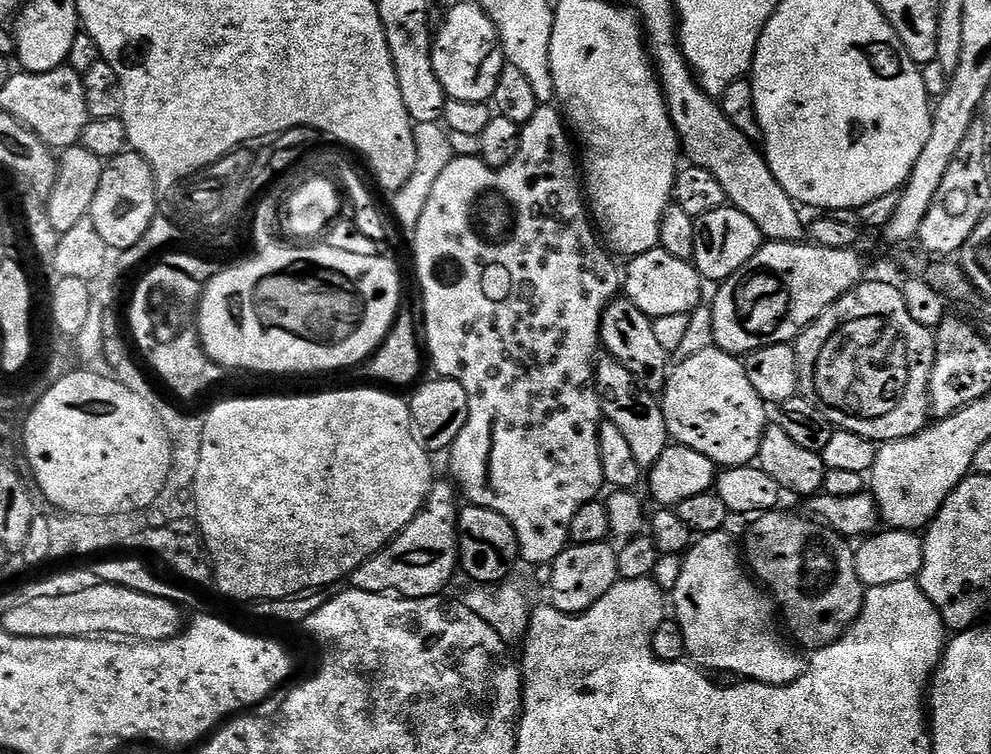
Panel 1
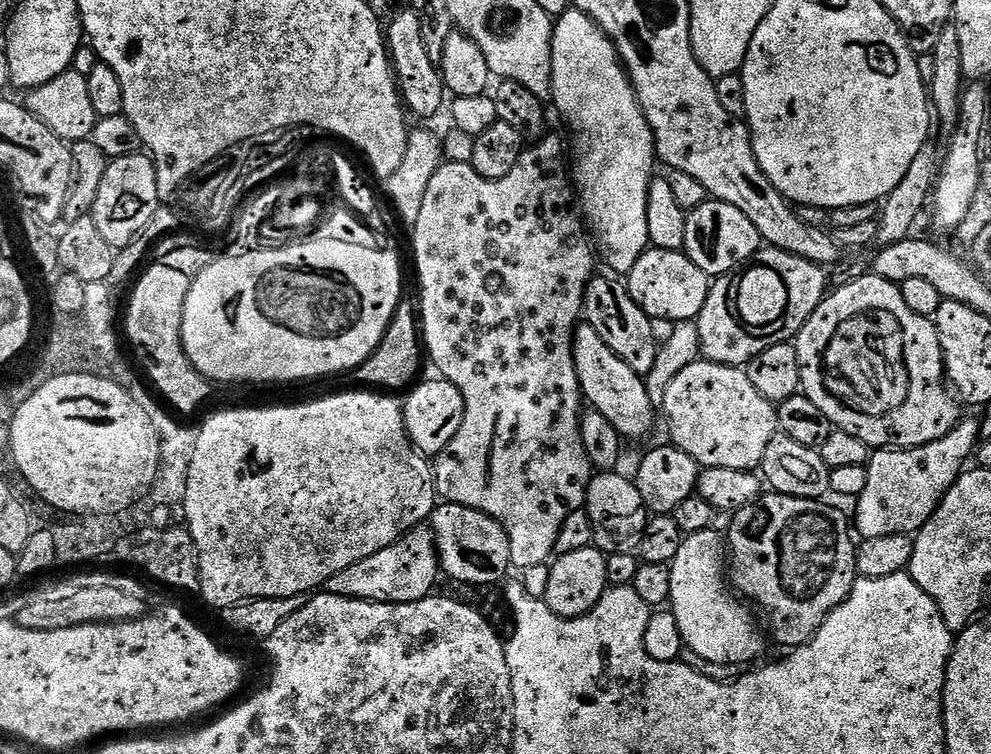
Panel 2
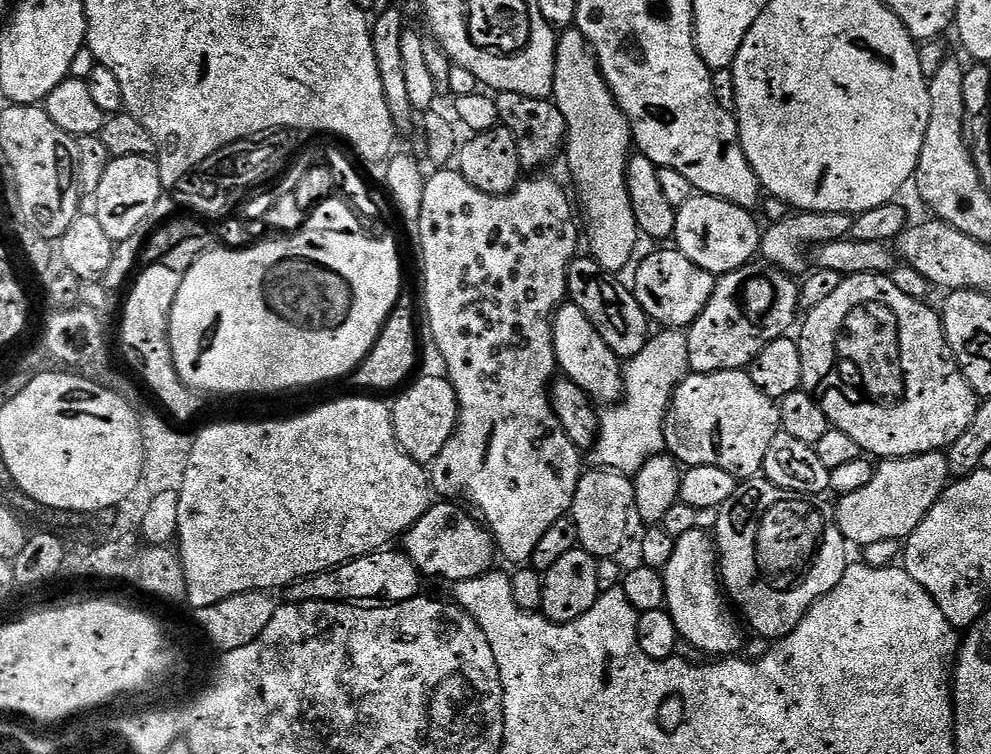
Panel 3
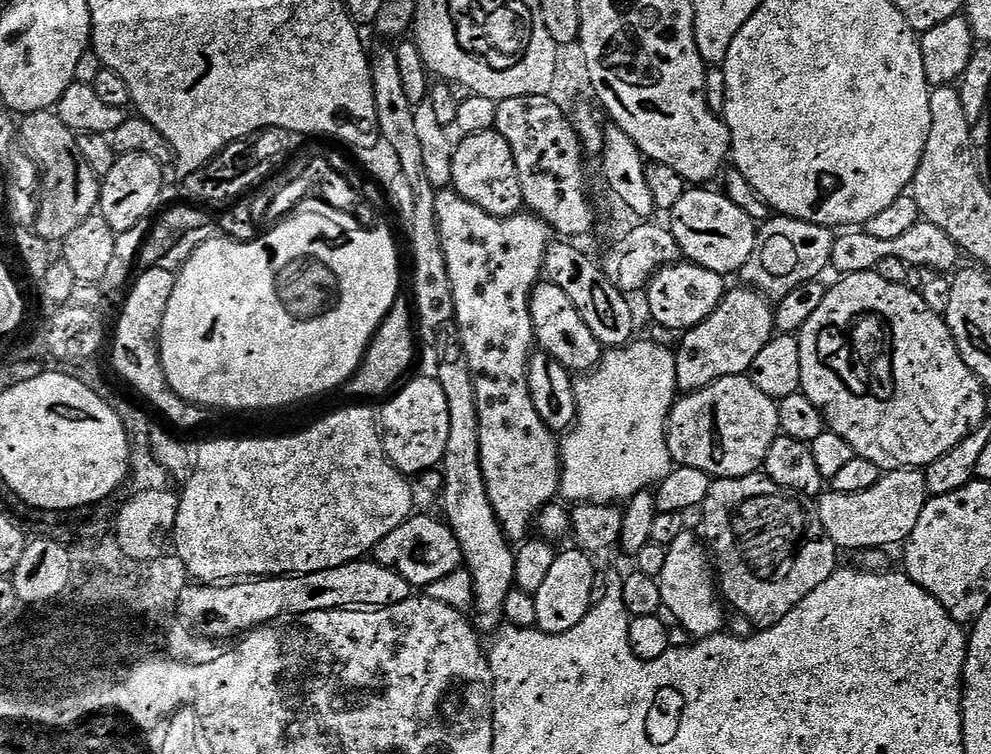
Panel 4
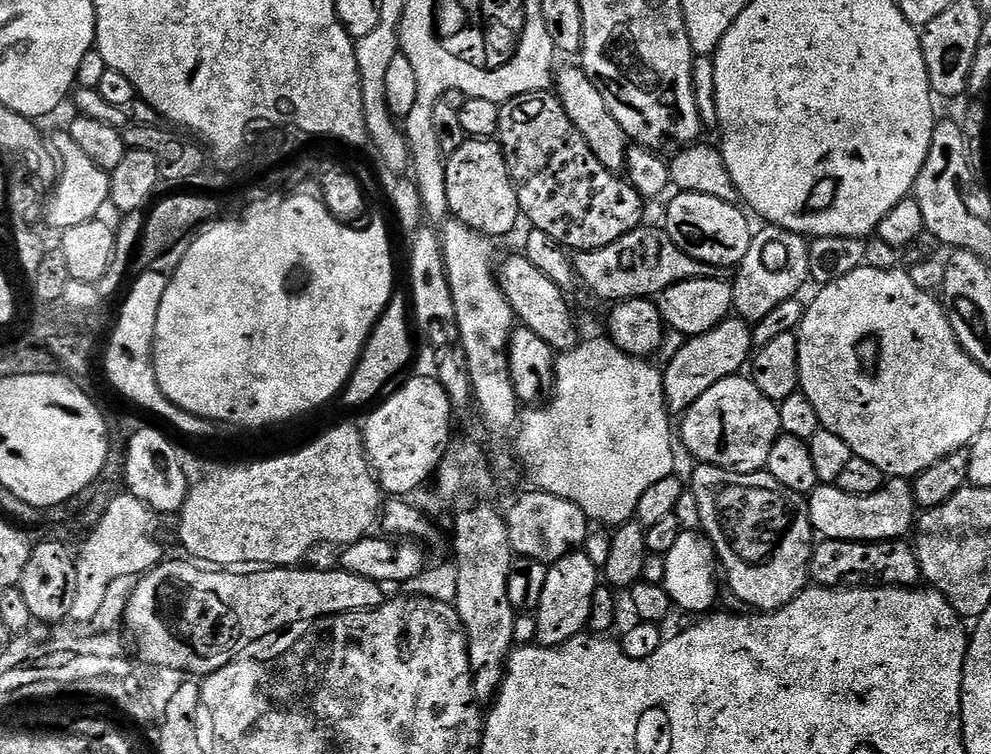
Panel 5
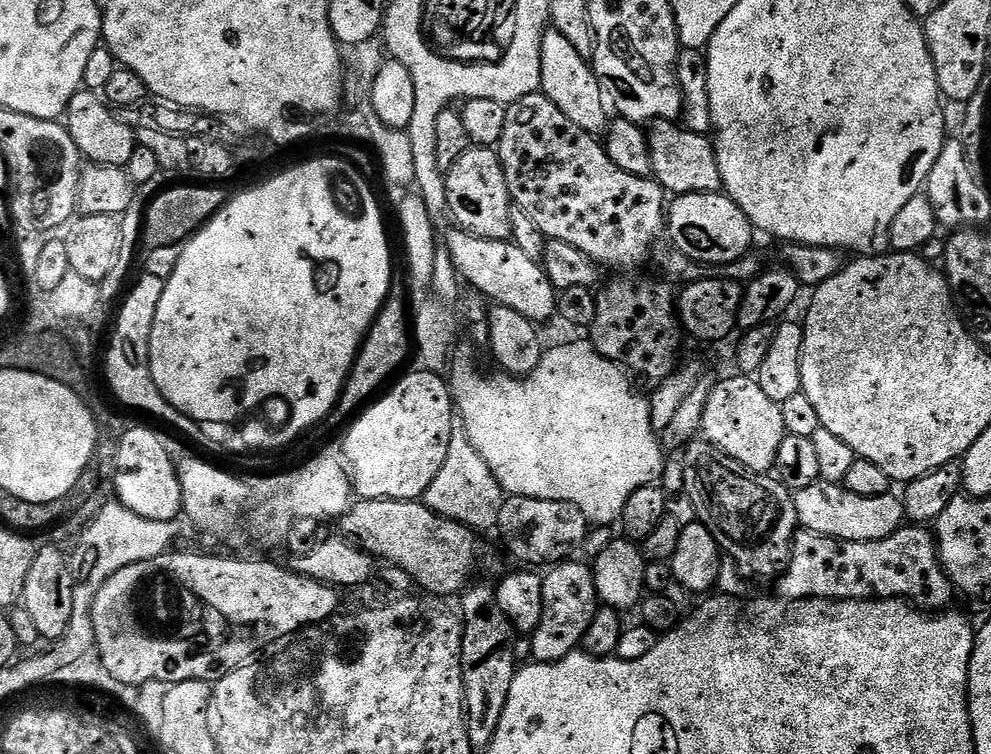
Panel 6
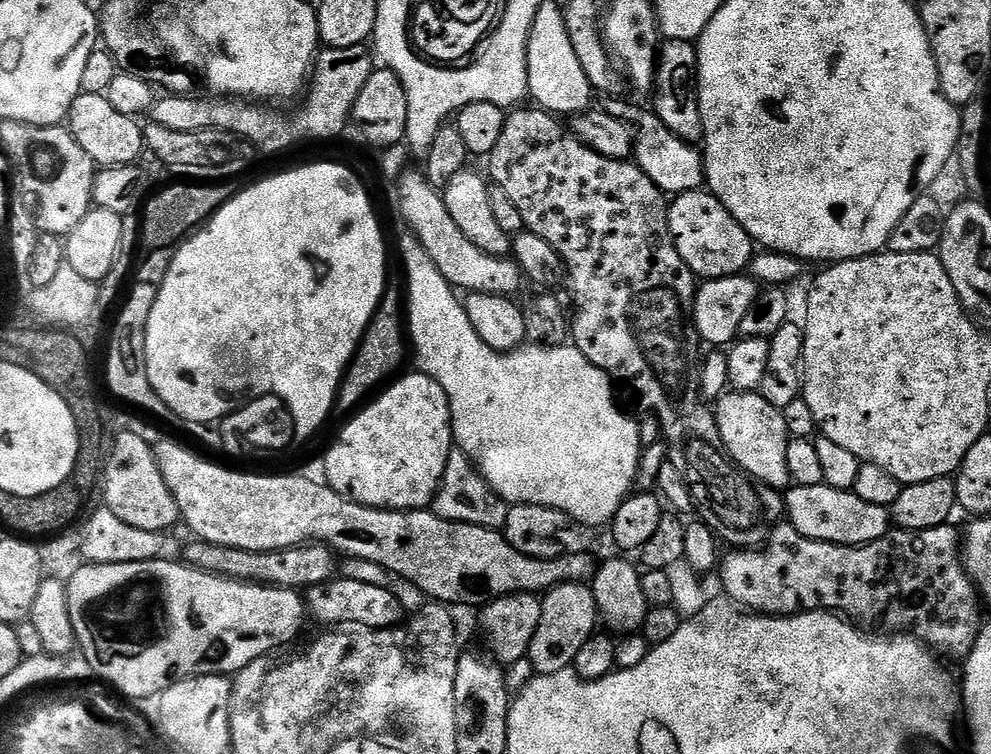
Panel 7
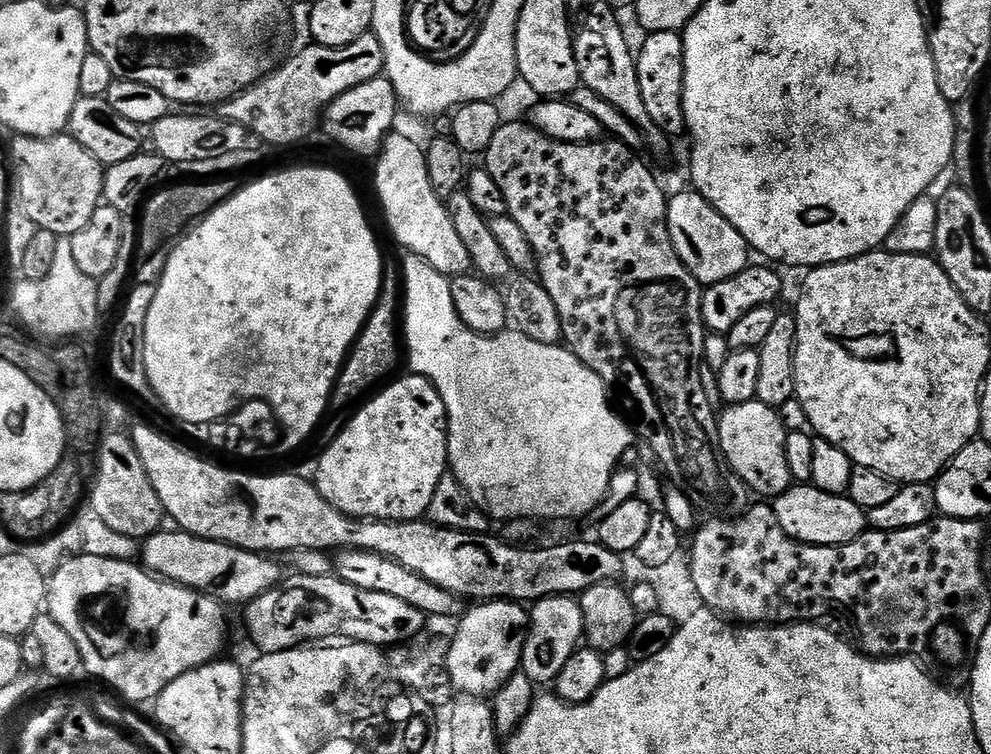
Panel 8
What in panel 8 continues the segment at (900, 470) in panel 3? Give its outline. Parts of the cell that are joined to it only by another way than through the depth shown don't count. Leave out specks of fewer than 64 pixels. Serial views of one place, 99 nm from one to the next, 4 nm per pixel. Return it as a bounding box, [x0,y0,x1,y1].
[772,482,869,544]

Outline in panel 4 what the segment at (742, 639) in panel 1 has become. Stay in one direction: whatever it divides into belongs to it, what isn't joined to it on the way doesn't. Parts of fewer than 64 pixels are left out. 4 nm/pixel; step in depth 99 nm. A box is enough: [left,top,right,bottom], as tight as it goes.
[658,530,725,638]

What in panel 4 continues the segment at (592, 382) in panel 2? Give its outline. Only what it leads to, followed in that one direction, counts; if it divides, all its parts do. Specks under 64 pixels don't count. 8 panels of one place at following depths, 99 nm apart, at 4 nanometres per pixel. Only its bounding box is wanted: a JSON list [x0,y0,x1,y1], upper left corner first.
[530,282,602,374]

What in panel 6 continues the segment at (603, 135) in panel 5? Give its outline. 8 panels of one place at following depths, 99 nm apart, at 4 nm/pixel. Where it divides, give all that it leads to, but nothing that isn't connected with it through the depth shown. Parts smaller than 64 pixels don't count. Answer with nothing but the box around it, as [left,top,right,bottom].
[540,30,610,133]

